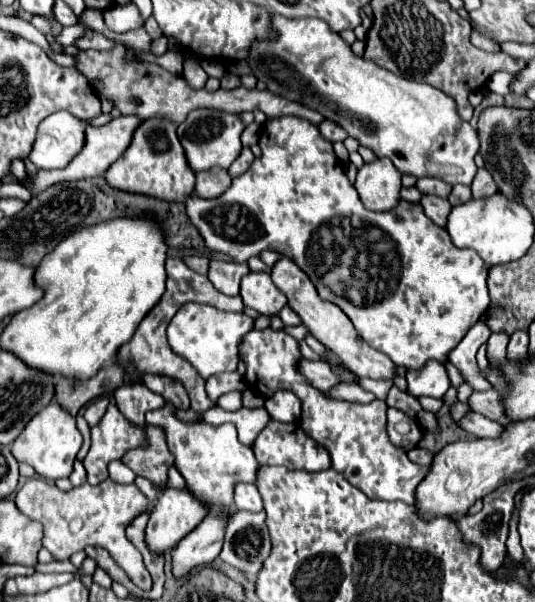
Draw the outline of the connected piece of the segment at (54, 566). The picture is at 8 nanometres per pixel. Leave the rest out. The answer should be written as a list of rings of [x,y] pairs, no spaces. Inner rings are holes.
[[[66,559],[66,561],[50,561],[50,563],[38,563],[36,567],[34,567],[36,571],[40,571],[40,573],[64,573],[64,571],[72,571],[72,573],[76,573],[78,569]]]

